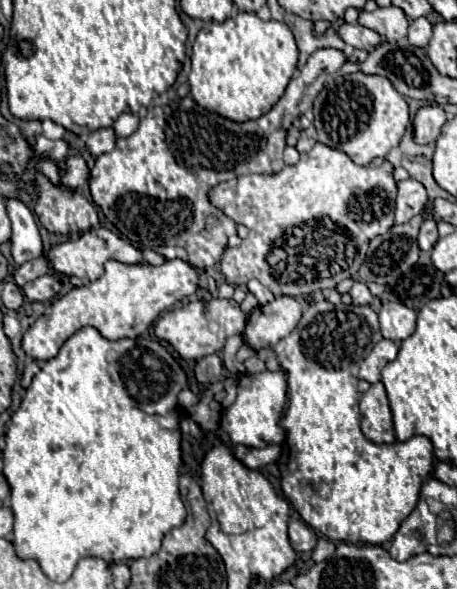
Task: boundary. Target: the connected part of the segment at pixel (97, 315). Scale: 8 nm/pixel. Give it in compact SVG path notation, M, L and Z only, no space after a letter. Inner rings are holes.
M182 259L164 261L158 267L148 263L126 265L120 261L106 261L104 273L96 281L74 287L66 295L52 303L52 311L36 319L36 323L24 333L22 347L36 361L48 361L56 357L62 343L72 337L78 329L90 325L96 327L106 339L116 341L122 337L142 335L159 317L165 308L174 304L176 299L190 297L198 287L198 271L192 263Z

